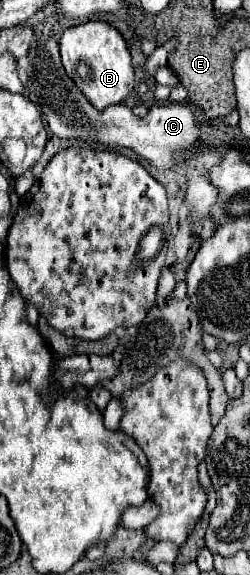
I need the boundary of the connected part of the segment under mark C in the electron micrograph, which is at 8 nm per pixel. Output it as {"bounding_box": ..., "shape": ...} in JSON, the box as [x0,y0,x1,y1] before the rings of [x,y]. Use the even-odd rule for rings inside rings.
{"bounding_box":[28,37,200,169],"shape":[[[54,37],[38,39],[28,51],[28,81],[30,89],[36,95],[42,113],[46,115],[48,127],[56,137],[66,139],[84,139],[84,141],[98,141],[102,145],[120,145],[136,151],[144,159],[148,159],[158,169],[170,169],[176,155],[188,157],[190,149],[198,143],[200,137],[200,119],[196,125],[196,113],[190,105],[154,105],[152,117],[138,119],[130,107],[126,105],[112,105],[104,113],[98,113],[84,95],[80,95],[78,87],[68,79],[58,51],[58,41]]]}

